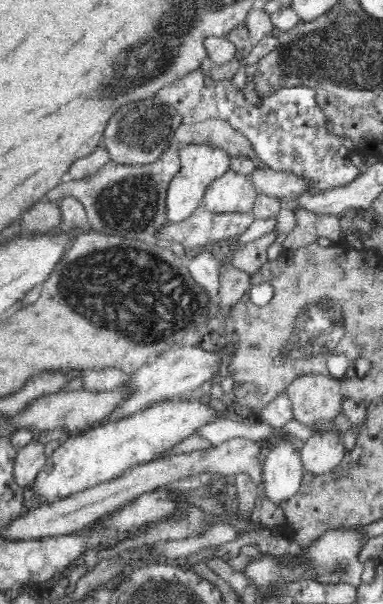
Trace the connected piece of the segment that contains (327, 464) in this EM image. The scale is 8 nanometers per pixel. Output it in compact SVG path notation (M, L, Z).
M339 428L315 432L301 449L305 471L325 472L336 467L347 452L344 432Z

